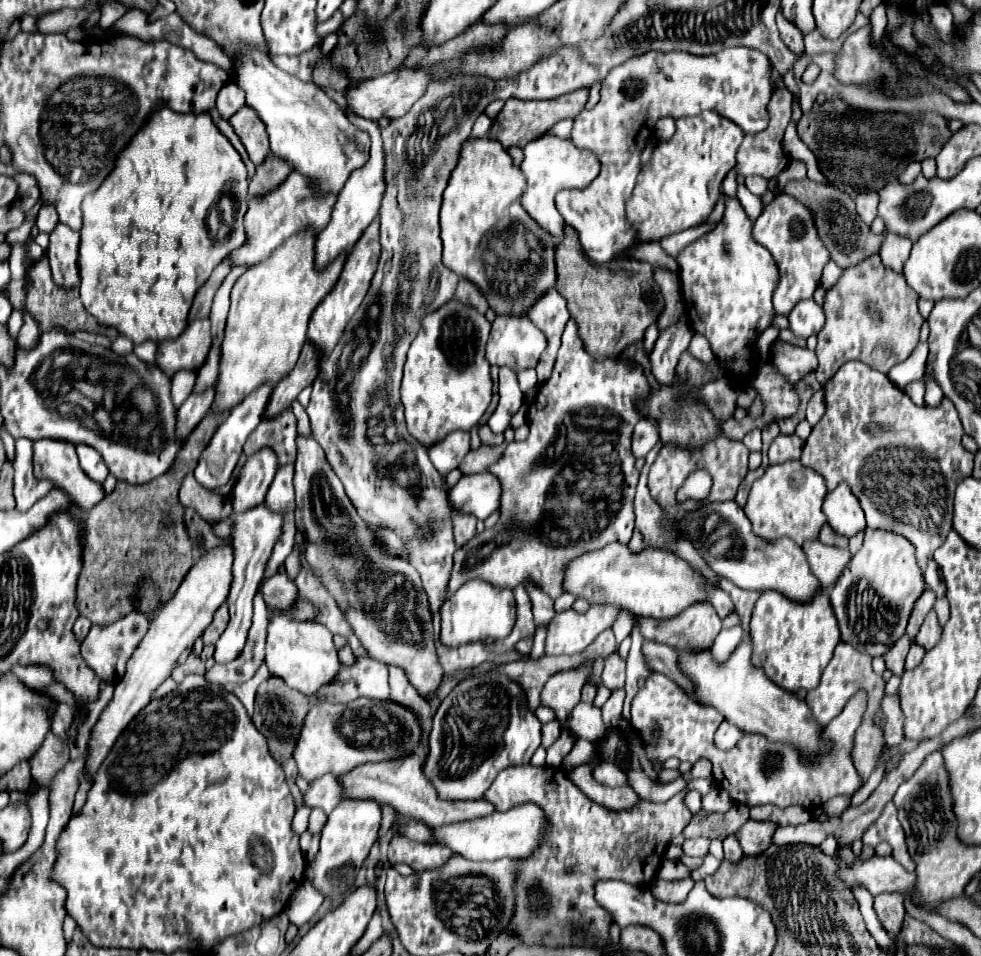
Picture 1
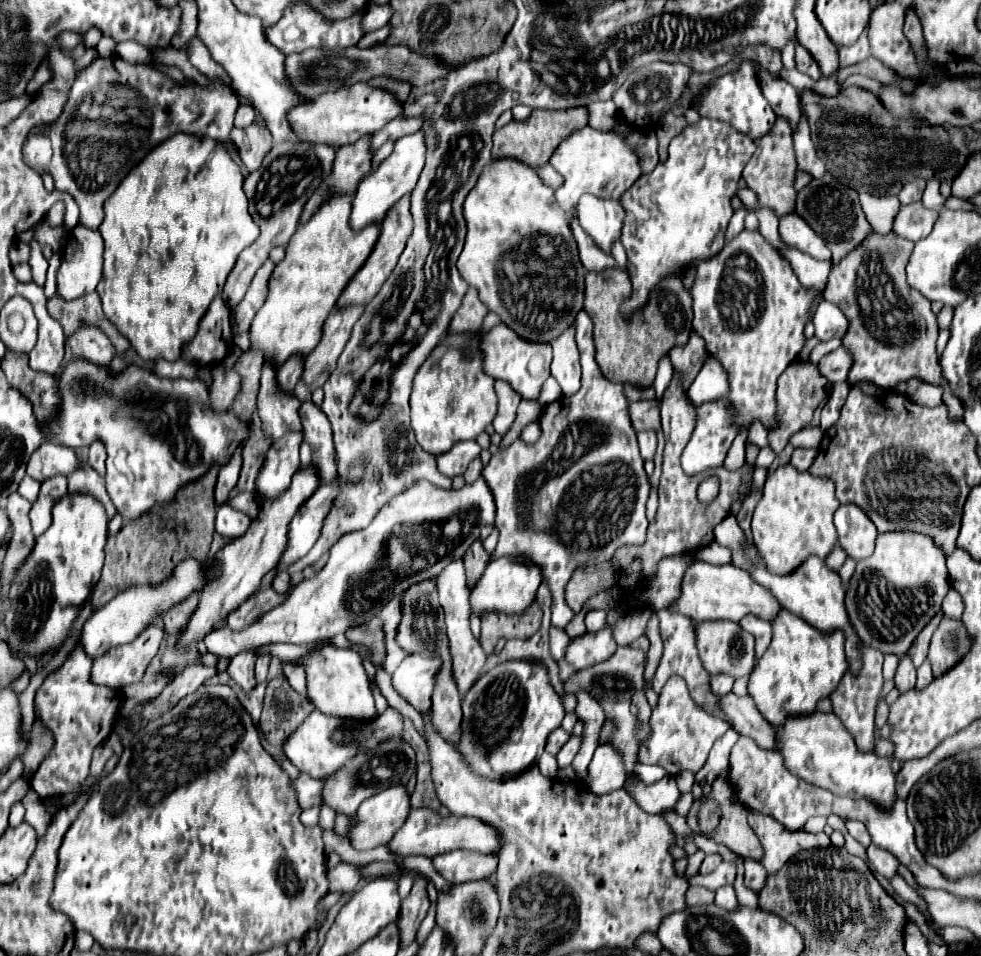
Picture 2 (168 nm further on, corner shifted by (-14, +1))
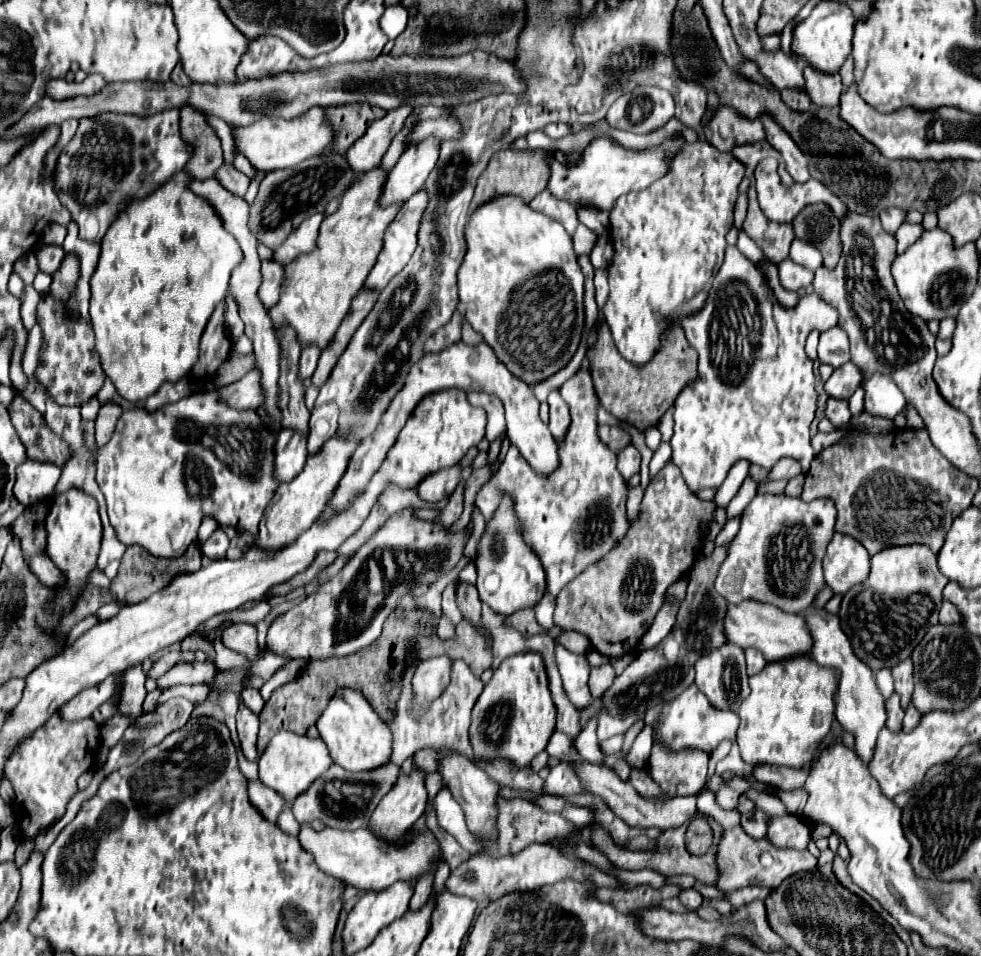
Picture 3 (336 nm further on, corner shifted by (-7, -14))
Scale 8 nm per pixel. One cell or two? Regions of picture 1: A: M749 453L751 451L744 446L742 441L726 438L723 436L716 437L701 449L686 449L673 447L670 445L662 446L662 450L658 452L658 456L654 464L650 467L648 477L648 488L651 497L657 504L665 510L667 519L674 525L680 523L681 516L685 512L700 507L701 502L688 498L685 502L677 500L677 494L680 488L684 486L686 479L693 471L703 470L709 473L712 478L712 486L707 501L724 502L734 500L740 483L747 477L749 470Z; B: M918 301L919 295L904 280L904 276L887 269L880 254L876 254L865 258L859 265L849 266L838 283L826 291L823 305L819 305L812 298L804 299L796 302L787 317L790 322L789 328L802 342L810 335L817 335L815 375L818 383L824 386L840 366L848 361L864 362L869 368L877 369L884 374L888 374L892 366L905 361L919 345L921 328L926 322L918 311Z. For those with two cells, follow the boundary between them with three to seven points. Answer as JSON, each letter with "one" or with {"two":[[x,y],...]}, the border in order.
{"A":"one","B":{"two":[[823,305],[824,322],[817,334]]}}

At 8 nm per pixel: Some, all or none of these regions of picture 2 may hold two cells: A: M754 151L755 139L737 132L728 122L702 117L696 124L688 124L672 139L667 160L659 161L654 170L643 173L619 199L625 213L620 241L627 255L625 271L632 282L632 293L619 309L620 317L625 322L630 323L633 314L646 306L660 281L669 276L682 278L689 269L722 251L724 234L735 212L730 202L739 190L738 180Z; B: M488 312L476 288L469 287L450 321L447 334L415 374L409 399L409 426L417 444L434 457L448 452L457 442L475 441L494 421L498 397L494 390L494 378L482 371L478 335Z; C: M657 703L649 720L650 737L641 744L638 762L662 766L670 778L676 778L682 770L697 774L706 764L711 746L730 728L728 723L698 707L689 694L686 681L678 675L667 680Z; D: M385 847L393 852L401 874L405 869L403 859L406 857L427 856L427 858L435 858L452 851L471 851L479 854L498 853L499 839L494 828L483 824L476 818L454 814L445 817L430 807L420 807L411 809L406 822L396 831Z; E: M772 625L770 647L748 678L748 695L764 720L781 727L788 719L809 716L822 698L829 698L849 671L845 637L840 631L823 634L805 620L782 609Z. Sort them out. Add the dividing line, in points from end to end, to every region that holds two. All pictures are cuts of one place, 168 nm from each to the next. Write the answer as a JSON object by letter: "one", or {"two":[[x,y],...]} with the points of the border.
{"A":"one","B":{"two":[[448,331],[462,332],[474,330],[477,332]]},"C":"one","D":"one","E":"one"}

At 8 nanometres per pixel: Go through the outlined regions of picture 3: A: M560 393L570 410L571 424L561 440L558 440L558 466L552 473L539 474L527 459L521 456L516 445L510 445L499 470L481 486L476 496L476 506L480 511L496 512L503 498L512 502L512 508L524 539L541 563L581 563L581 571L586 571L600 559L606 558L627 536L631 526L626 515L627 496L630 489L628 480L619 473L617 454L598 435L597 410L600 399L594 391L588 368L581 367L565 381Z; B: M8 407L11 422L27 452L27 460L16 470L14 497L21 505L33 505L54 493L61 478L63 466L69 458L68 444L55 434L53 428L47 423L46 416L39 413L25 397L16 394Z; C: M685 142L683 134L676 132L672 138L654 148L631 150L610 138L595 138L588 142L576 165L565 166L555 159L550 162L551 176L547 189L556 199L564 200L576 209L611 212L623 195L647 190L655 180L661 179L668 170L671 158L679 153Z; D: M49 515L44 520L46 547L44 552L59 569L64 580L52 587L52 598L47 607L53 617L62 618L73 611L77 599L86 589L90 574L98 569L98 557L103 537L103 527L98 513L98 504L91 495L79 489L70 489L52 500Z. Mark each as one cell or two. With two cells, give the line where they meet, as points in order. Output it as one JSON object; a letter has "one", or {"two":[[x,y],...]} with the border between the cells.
{"A":"one","B":{"two":[[27,458],[53,462],[62,467]]},"C":"one","D":"one"}

